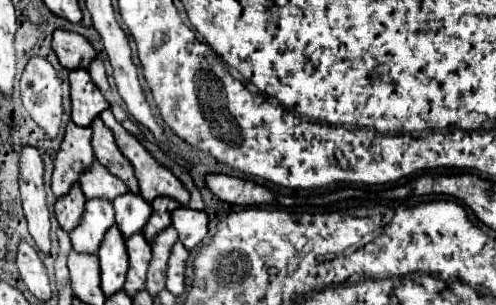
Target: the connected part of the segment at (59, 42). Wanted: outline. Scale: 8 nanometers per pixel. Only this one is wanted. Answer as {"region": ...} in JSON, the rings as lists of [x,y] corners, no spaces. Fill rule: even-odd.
{"region":[[[55,30],[53,32],[53,42],[51,42],[61,66],[75,70],[75,68],[89,68],[91,60],[95,58],[93,46],[75,32],[69,30]]]}

